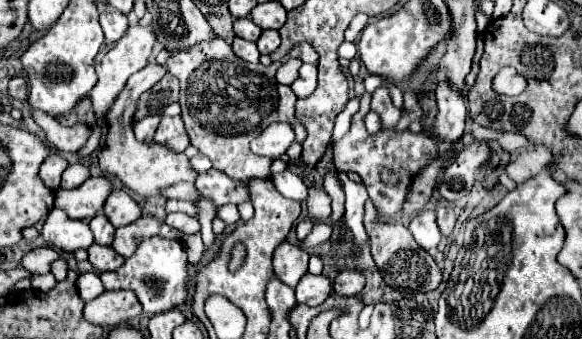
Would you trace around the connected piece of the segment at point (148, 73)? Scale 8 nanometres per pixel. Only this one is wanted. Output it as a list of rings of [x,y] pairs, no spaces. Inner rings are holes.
[[[155,61],[147,63],[147,67],[143,67],[143,71],[137,71],[135,75],[131,75],[131,79],[127,81],[127,87],[121,91],[119,99],[115,101],[115,107],[111,107],[111,115],[107,115],[107,123],[109,123],[109,131],[105,137],[105,145],[97,151],[97,159],[99,159],[99,167],[103,173],[115,175],[119,177],[131,191],[135,191],[141,197],[149,197],[159,193],[161,189],[169,187],[171,183],[177,181],[195,181],[195,171],[191,171],[189,159],[185,157],[185,153],[173,153],[167,147],[159,147],[157,143],[139,143],[133,137],[133,115],[137,109],[137,99],[141,93],[149,91],[157,81],[161,81],[161,77],[165,75],[165,67],[157,65]]]

